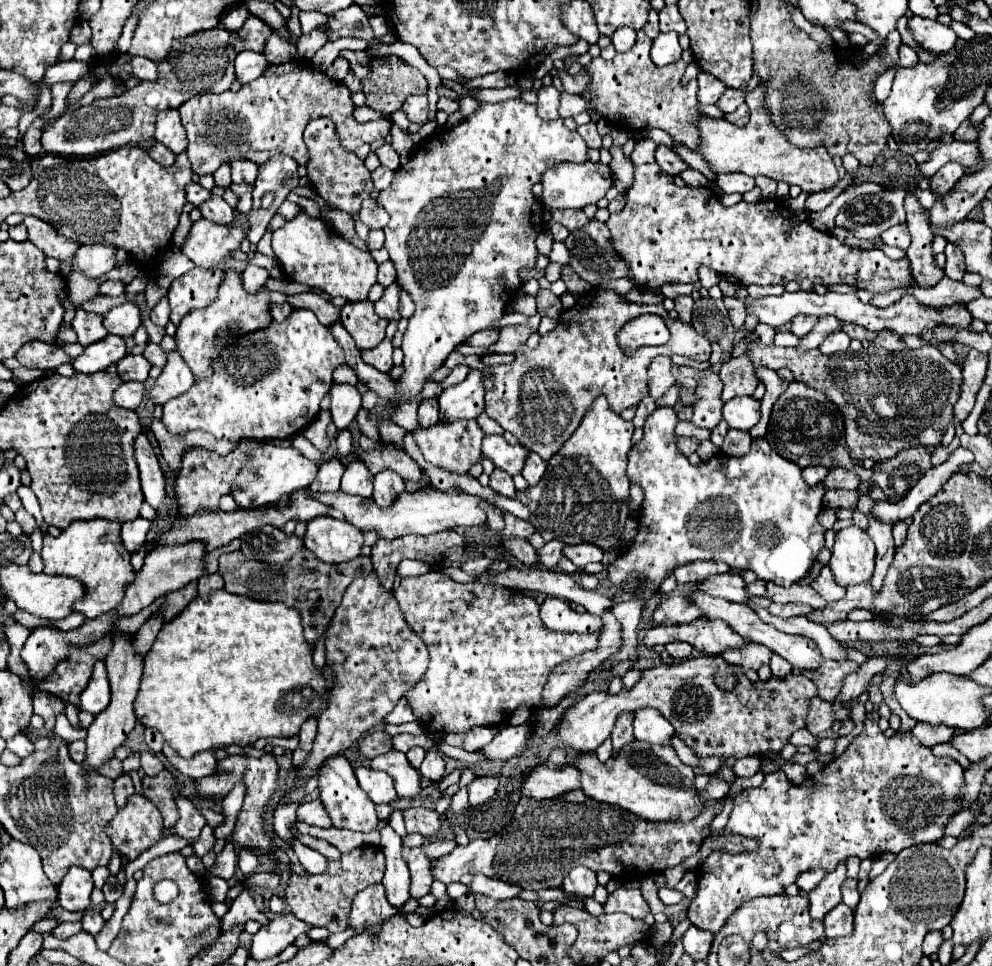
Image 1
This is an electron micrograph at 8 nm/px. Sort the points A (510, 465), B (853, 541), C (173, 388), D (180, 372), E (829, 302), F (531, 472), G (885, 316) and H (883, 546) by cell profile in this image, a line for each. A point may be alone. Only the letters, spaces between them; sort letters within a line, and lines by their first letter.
A
B
C D
E G
F
H

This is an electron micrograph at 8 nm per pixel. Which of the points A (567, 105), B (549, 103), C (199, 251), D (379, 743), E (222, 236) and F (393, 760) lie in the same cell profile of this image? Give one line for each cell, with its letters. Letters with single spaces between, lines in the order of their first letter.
A
B
C E
D
F

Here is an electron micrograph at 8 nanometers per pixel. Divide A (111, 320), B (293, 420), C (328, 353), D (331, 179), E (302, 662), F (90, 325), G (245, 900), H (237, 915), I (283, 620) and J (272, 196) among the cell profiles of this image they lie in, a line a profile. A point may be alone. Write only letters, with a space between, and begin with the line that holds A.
A
B C
D
E I
F
G H
J

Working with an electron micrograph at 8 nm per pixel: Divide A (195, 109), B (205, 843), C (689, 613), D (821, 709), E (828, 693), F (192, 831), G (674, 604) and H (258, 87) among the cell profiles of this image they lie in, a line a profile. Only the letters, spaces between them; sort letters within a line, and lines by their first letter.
A H
B
C G
D
E
F

